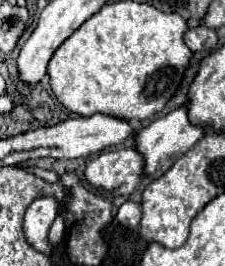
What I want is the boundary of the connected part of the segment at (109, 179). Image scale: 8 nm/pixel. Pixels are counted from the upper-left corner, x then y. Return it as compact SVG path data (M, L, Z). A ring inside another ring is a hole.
M134 147L120 151L104 151L88 161L84 177L88 185L104 193L130 195L134 187L142 181L140 153Z

